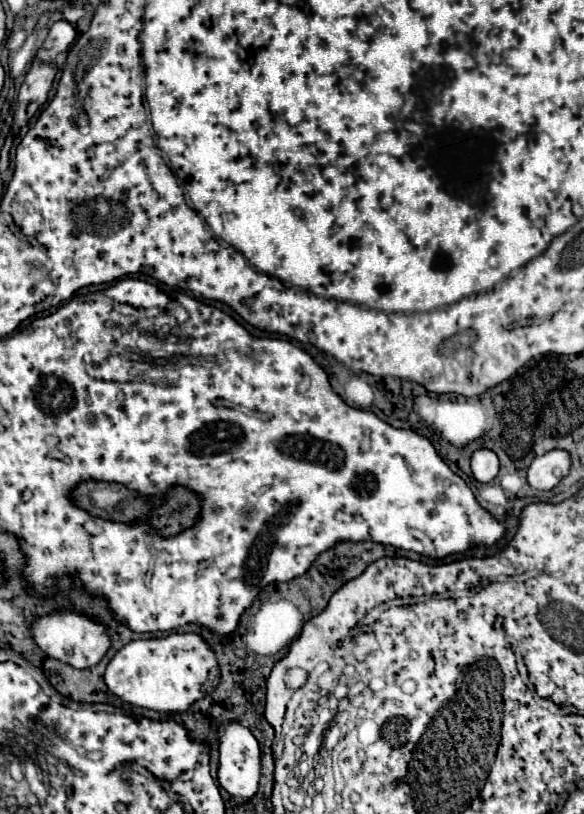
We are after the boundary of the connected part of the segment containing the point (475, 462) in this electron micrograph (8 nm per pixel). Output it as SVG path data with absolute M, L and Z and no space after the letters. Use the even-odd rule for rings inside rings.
M487 448L477 450L477 452L471 456L471 470L473 470L473 476L475 476L479 482L483 482L483 484L491 482L491 480L497 476L497 472L499 472L497 454L491 452L491 450L487 450Z

